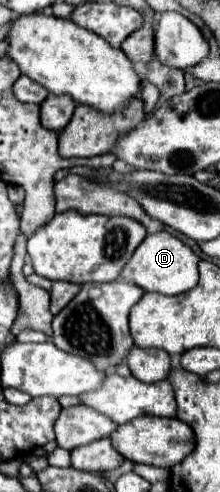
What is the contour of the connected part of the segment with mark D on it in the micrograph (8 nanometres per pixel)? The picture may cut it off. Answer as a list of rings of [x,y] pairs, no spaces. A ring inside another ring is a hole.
[[[162,230],[142,240],[142,244],[128,260],[128,264],[122,268],[120,278],[140,286],[144,292],[160,292],[166,296],[176,296],[198,284],[198,256],[176,236]]]

